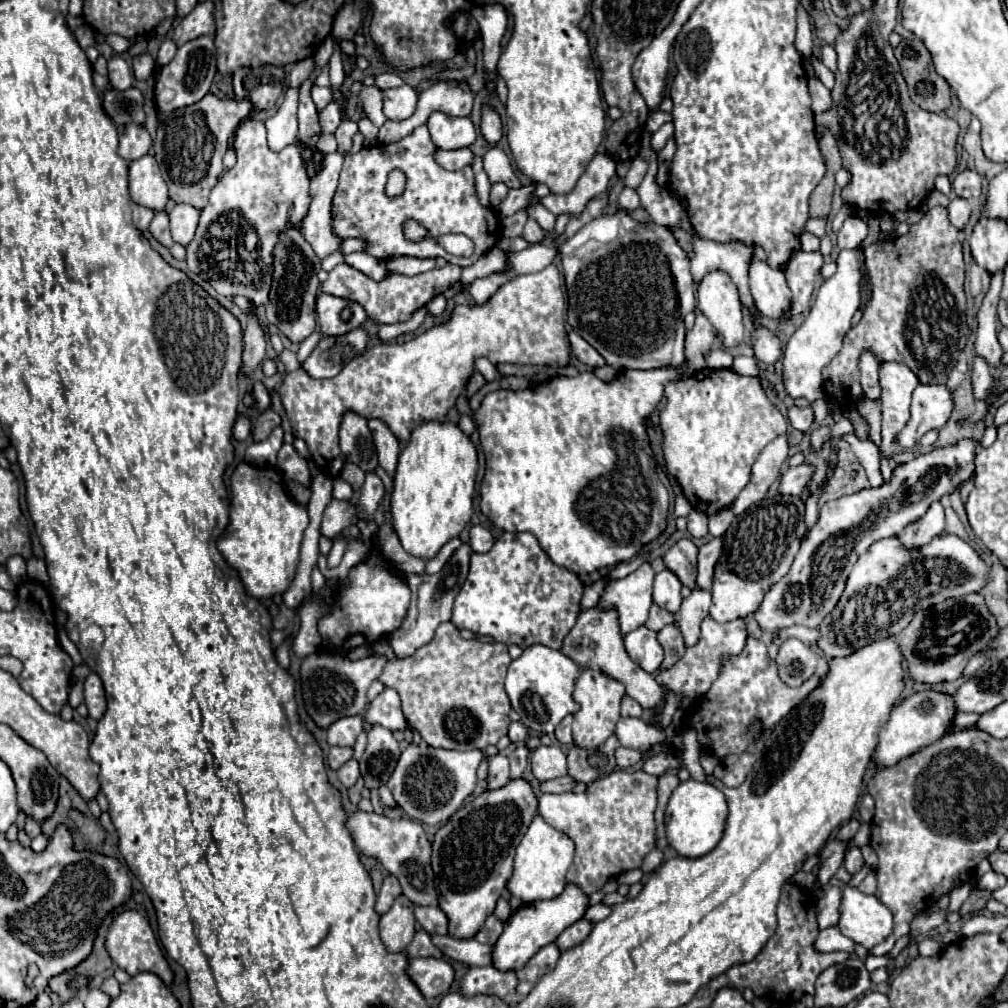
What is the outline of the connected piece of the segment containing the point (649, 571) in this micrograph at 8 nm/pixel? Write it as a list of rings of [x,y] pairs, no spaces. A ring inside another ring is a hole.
[[[645,562],[629,576],[609,582],[605,588],[599,606],[605,610],[617,608],[623,634],[629,634],[647,622],[649,608],[653,604],[653,578],[655,572],[651,564]]]

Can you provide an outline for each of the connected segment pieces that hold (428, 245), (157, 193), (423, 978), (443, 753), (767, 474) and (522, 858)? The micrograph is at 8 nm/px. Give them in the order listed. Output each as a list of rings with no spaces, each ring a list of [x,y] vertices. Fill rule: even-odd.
[[[427,126],[415,128],[409,136],[395,144],[379,144],[361,148],[355,156],[345,158],[339,188],[333,198],[333,230],[339,238],[363,238],[369,248],[367,252],[379,260],[391,256],[415,256],[415,258],[437,258],[443,256],[447,262],[457,266],[471,266],[487,250],[491,250],[501,236],[501,222],[493,208],[481,206],[475,190],[475,172],[465,166],[457,172],[447,172],[433,160],[435,144],[429,138]],[[393,170],[403,170],[407,176],[405,192],[399,196],[387,196],[385,184]],[[407,220],[417,220],[425,230],[431,232],[431,242],[411,242],[405,238],[403,226]],[[445,234],[465,234],[473,240],[475,252],[469,258],[453,256],[445,252],[439,238]]]
[[[151,154],[129,164],[129,194],[133,202],[155,212],[165,208],[169,200],[167,184],[161,176],[157,160]]]
[[[411,958],[409,976],[417,984],[421,994],[429,1000],[435,996],[443,996],[451,988],[455,970],[443,958]]]
[[[425,742],[421,744],[409,744],[399,762],[395,772],[391,774],[387,788],[391,790],[395,802],[399,808],[413,820],[419,820],[423,824],[435,826],[447,822],[465,802],[467,796],[473,794],[477,784],[477,766],[483,760],[481,750],[445,750],[445,748],[433,748]]]
[[[787,436],[775,438],[765,450],[759,454],[757,462],[753,464],[751,480],[741,490],[733,506],[729,508],[733,514],[743,514],[751,504],[757,504],[761,498],[765,498],[769,486],[779,478],[779,468],[789,456],[789,442]]]
[[[535,816],[515,852],[513,876],[507,882],[511,894],[521,898],[523,902],[551,900],[559,896],[567,884],[565,874],[573,862],[573,856],[575,856],[575,842],[565,832],[549,826],[541,816]]]

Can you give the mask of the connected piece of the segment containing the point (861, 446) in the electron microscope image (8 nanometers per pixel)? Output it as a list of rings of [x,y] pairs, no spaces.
[[[853,432],[851,434],[843,434],[841,436],[845,442],[849,442],[853,454],[859,458],[861,466],[867,472],[869,478],[869,486],[879,486],[883,482],[881,476],[881,464],[879,464],[879,448],[871,438],[857,438]]]

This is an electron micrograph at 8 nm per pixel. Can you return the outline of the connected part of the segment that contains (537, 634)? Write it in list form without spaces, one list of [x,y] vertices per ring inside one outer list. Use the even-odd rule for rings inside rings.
[[[503,532],[489,552],[471,554],[469,576],[455,598],[451,622],[459,630],[467,628],[491,636],[507,646],[545,644],[561,650],[565,636],[581,614],[583,590],[579,576],[553,564],[531,532]]]

